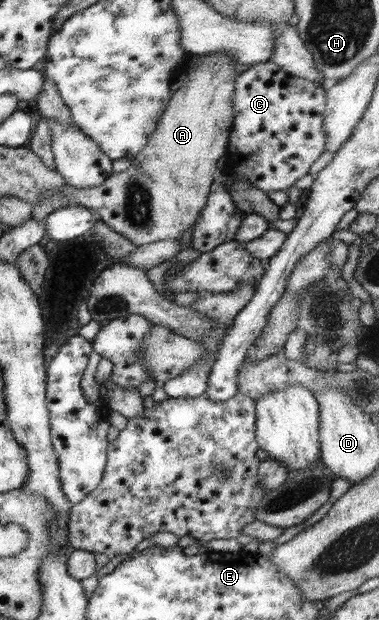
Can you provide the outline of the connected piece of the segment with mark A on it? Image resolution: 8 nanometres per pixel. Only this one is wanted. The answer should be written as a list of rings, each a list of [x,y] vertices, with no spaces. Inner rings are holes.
[[[207,53],[201,56],[197,61],[197,67],[186,71],[187,80],[172,93],[169,104],[158,119],[155,131],[148,137],[145,148],[131,160],[132,165],[127,170],[113,172],[99,187],[78,189],[67,184],[59,194],[46,198],[39,205],[33,205],[32,217],[37,221],[44,221],[53,210],[77,203],[79,206],[93,209],[113,231],[117,231],[137,246],[167,239],[180,239],[189,227],[195,225],[199,213],[203,211],[211,192],[218,161],[226,154],[228,134],[234,117],[235,78],[239,74],[235,70],[236,63],[237,61],[227,53]]]

